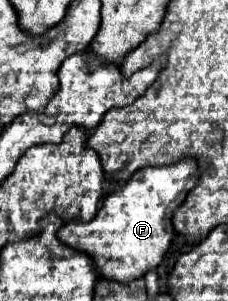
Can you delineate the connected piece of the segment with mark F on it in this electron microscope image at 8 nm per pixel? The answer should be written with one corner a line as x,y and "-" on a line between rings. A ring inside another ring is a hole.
192,155
164,167
142,167
102,201
92,221
72,219
60,227
58,237
76,251
88,251
100,277
128,283
160,265
176,235
170,221
172,213
182,205
188,191
196,187
198,179
200,167

